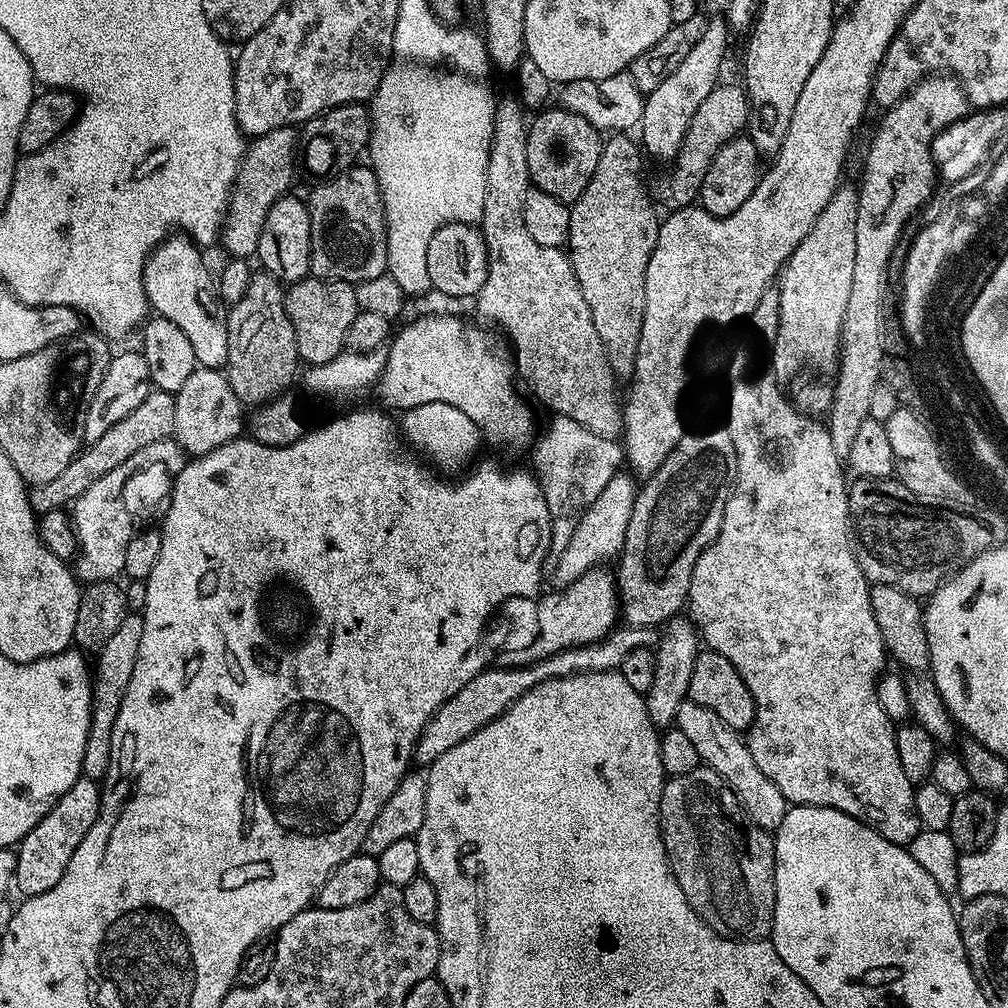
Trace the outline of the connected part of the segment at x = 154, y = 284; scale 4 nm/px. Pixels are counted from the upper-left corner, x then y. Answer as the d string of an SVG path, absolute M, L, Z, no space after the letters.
M172 234L152 249L148 261L144 263L144 289L151 311L162 318L170 318L174 326L186 333L186 339L191 342L196 355L197 365L206 368L223 369L228 363L228 325L217 289L214 287L214 276L208 273L204 260L200 257L201 249L195 240L187 234Z

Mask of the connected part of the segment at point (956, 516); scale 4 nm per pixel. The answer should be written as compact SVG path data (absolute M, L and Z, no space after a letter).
M856 478L853 481L848 490L848 519L852 549L858 566L862 566L864 577L873 585L885 584L891 588L901 588L907 596L927 598L945 580L955 576L970 561L981 556L987 548L993 547L993 529L988 529L986 526L988 524L983 519L975 520L974 517L967 516L969 514L967 511L943 506L931 508L919 500L906 502L906 498L912 496L886 494L886 480Z

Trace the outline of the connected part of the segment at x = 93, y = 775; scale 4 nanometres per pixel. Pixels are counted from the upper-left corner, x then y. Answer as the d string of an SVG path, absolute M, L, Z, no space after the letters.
M130 614L122 618L122 626L98 649L92 677L92 721L86 738L86 754L82 754L82 773L87 779L103 781L110 766L110 750L114 742L114 722L122 710L122 698L126 698L126 686L130 686L130 674L134 674L134 662L138 658L138 645L142 642L143 615Z

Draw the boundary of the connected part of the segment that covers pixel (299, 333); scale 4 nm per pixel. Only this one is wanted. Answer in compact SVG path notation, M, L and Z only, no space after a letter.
M309 275L295 284L287 285L284 294L284 309L294 326L294 338L298 338L298 354L305 365L325 364L346 348L346 330L350 330L350 322L354 322L356 313L361 311L356 301L356 289L341 280L320 280Z

